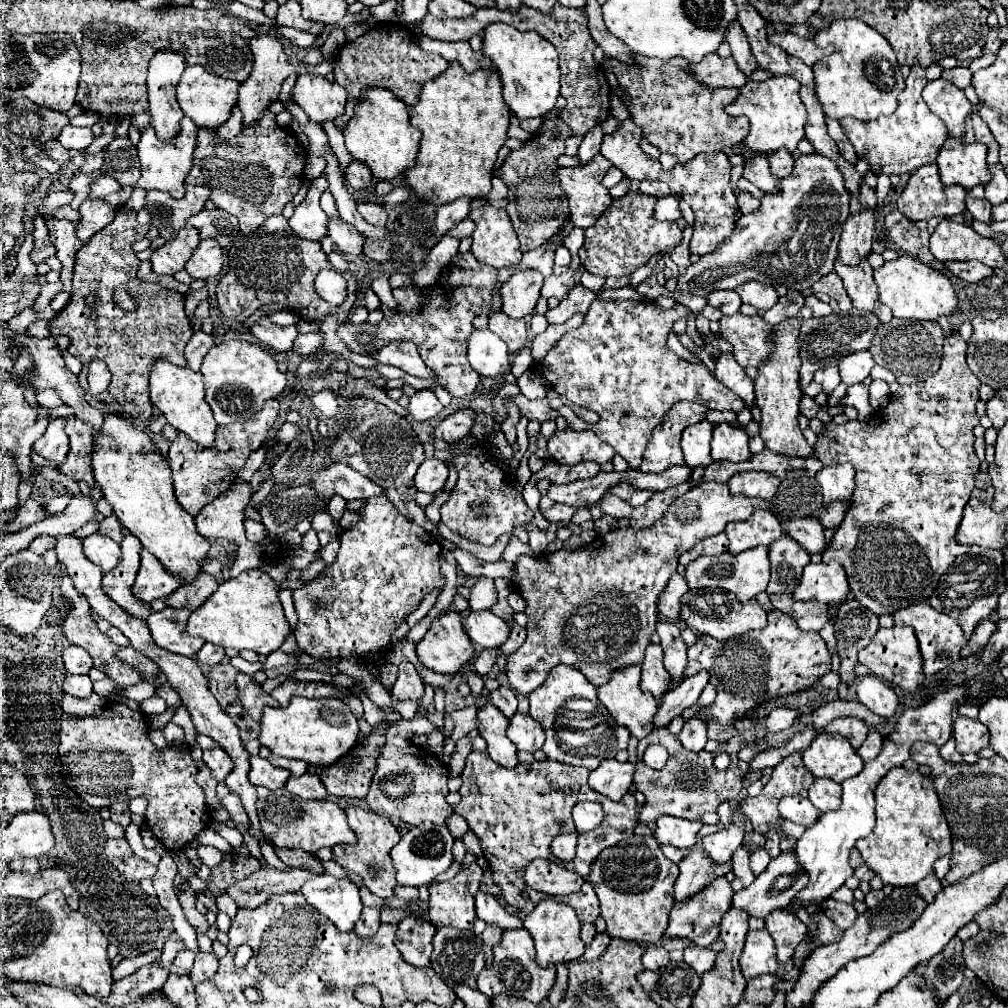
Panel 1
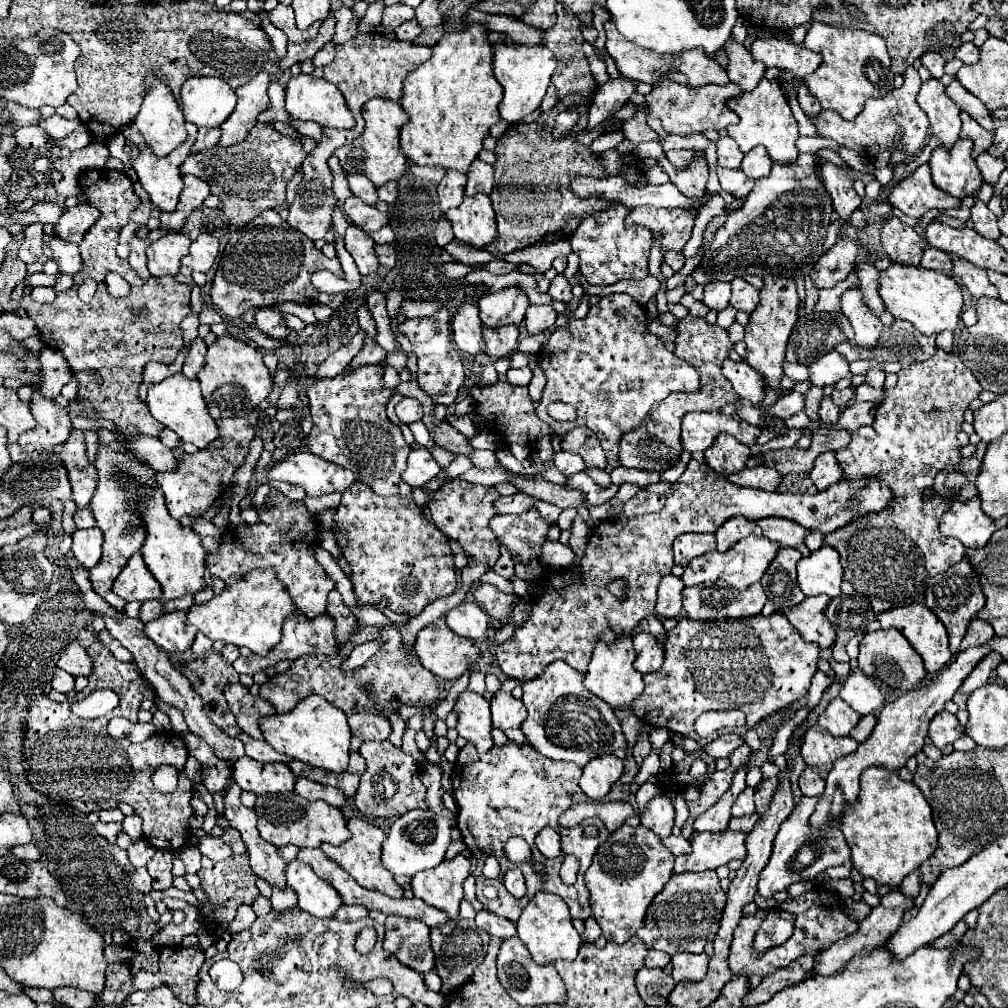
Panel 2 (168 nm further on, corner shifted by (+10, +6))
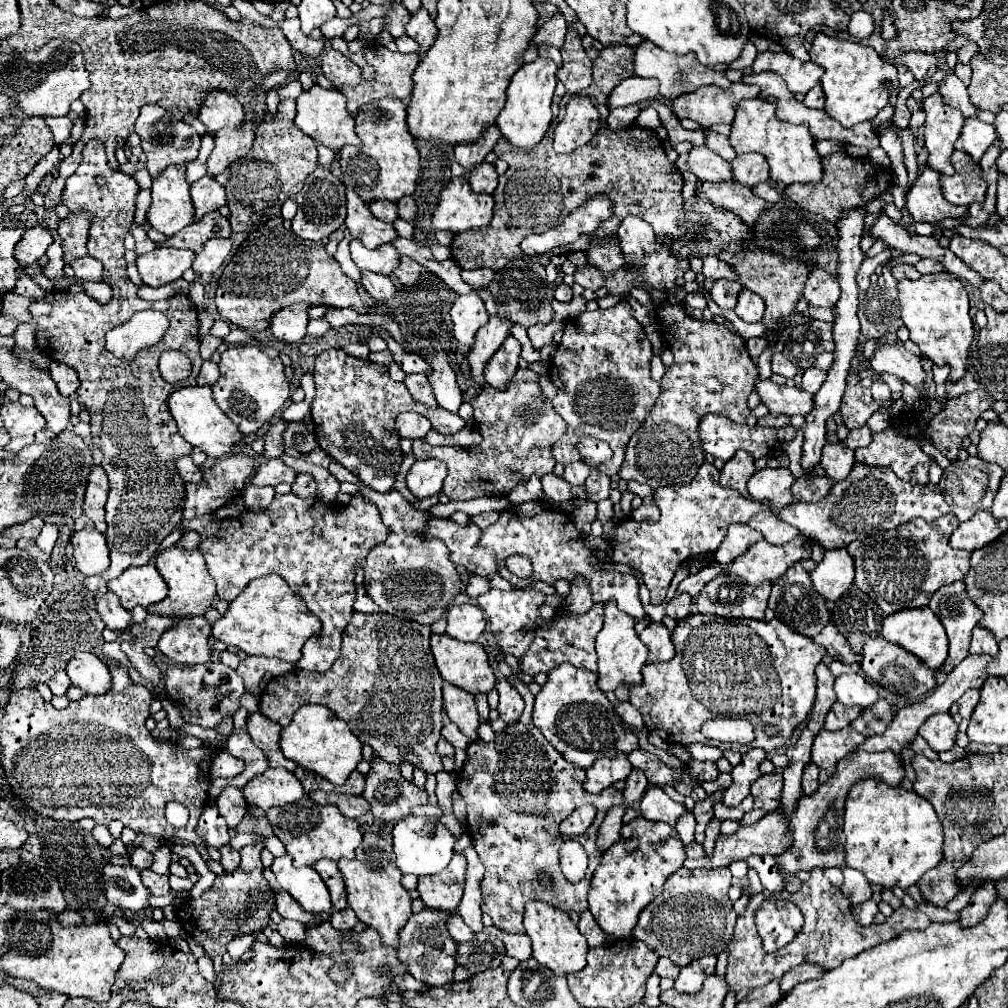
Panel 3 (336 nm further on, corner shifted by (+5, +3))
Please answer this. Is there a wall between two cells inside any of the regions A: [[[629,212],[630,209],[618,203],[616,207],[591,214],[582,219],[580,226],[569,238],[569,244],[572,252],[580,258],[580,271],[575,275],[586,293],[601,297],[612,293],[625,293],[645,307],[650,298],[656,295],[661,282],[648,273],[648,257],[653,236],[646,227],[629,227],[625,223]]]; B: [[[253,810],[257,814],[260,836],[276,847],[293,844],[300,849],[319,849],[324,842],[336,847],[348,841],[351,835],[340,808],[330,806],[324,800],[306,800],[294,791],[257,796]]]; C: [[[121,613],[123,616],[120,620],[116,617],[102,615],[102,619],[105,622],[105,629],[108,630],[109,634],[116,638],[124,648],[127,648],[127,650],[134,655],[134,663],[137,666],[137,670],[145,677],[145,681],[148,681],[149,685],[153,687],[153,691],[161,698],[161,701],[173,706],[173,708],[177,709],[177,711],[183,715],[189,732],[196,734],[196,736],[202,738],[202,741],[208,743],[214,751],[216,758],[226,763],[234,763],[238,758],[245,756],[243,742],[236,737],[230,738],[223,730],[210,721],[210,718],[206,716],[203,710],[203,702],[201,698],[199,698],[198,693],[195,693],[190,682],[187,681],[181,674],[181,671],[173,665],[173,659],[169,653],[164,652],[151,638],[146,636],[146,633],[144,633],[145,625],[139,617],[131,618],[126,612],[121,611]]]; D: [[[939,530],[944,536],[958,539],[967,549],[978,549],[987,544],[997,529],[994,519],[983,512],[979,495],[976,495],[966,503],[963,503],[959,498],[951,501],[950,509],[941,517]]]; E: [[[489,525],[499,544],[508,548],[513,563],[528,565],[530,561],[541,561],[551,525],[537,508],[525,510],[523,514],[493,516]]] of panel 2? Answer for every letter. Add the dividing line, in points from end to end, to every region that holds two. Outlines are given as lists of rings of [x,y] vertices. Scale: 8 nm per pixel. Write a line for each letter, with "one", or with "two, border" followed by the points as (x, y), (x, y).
A: two, border (580, 271), (590, 283), (598, 286), (608, 285), (620, 279), (642, 279), (648, 274)
B: one
C: one
D: one
E: one

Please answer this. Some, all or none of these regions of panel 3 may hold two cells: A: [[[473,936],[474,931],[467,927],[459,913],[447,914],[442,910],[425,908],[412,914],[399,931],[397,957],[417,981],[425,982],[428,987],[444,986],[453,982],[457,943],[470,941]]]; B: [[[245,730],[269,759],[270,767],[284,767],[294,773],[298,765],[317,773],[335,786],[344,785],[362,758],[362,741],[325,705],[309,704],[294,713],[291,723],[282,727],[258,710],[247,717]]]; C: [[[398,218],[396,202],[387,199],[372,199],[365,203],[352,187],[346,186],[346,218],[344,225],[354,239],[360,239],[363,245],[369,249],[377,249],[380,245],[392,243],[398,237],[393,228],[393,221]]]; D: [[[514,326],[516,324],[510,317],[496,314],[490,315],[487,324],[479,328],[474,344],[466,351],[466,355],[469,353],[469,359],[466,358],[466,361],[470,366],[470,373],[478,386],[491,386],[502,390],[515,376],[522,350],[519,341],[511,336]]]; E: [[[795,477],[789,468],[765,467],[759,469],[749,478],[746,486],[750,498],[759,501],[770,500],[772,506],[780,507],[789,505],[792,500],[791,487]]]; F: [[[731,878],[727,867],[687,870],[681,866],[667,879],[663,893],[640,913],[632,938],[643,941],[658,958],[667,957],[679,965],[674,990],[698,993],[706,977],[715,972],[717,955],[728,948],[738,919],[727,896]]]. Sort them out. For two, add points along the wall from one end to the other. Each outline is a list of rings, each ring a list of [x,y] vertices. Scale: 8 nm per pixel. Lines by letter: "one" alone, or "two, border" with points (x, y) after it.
A: two, border (447, 914), (445, 926), (448, 934), (456, 943)
B: two, border (282, 727), (278, 740), (279, 748), (282, 754), (292, 760), (297, 766)
C: two, border (368, 204), (367, 207), (380, 220), (392, 224)
D: two, border (510, 335), (502, 341), (483, 365), (483, 378), (486, 385)
E: one
F: two, border (716, 956), (714, 954), (707, 954), (695, 957), (680, 968)

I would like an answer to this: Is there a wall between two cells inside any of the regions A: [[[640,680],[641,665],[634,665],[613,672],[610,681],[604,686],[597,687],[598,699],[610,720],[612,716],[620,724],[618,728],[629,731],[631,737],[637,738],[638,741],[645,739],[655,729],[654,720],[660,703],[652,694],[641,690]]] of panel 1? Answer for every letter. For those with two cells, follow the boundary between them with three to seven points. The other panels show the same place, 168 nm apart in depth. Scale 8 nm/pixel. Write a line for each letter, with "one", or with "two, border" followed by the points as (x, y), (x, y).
A: one

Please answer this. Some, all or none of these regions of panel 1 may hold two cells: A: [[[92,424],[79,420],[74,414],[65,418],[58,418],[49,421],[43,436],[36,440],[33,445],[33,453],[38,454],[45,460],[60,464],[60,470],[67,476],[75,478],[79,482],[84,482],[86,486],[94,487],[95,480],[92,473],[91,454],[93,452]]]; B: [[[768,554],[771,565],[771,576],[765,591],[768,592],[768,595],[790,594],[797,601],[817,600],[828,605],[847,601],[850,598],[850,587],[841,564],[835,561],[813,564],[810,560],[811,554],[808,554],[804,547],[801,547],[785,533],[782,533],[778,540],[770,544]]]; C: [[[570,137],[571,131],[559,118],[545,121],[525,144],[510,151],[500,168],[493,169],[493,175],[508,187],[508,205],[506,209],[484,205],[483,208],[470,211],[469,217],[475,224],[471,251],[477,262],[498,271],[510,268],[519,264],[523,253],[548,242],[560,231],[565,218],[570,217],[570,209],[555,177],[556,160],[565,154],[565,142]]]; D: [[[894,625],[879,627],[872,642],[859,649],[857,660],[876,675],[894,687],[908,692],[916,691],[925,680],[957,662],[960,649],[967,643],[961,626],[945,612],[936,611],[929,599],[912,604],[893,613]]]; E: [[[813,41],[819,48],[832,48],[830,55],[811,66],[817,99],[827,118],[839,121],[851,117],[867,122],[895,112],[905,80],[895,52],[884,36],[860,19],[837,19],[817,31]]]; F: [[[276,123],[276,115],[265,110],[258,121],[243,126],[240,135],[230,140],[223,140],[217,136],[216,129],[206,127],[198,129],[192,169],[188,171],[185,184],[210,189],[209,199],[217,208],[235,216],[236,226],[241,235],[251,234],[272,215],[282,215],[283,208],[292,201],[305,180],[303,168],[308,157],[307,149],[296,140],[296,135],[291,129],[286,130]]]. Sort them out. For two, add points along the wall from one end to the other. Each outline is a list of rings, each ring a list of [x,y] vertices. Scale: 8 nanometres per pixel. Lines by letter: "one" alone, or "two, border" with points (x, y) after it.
A: two, border (65, 418), (63, 431), (67, 435), (68, 451), (63, 462), (60, 464)
B: two, border (810, 562), (802, 569), (800, 579), (791, 594)
C: two, border (506, 209), (505, 211), (518, 240), (518, 247), (522, 253)
D: two, border (894, 625), (906, 624), (913, 629), (922, 658), (922, 673), (925, 676)
E: one
F: one

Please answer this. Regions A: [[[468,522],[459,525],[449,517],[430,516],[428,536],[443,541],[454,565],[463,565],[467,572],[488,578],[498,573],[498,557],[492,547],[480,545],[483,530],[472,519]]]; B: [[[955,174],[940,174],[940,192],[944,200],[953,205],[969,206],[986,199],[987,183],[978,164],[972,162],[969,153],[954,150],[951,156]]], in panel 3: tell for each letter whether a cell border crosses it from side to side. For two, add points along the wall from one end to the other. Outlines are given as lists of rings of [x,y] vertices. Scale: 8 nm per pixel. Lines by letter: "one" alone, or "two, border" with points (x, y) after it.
A: one
B: one

